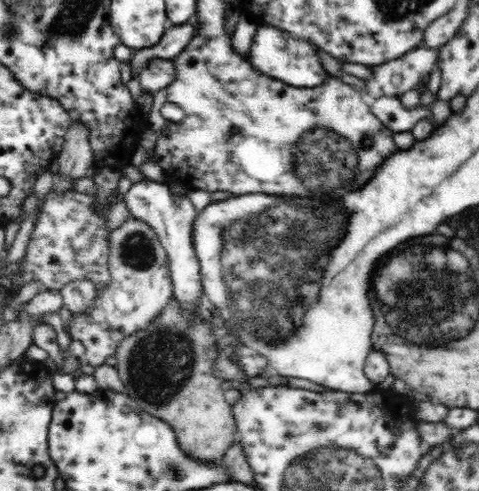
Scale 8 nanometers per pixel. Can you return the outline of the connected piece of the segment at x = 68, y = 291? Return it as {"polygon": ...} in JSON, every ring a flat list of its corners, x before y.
{"polygon":[[88,278,77,279,62,286,60,290,65,307,73,315,88,315,94,307,96,284]]}

